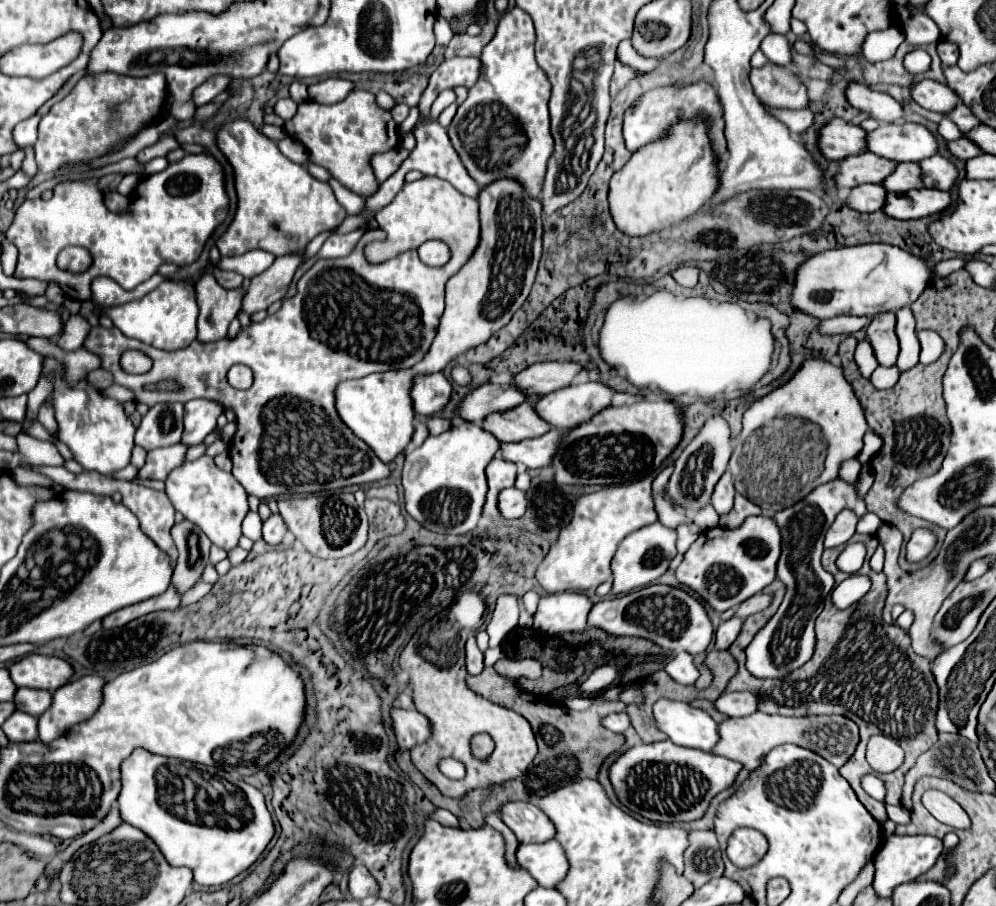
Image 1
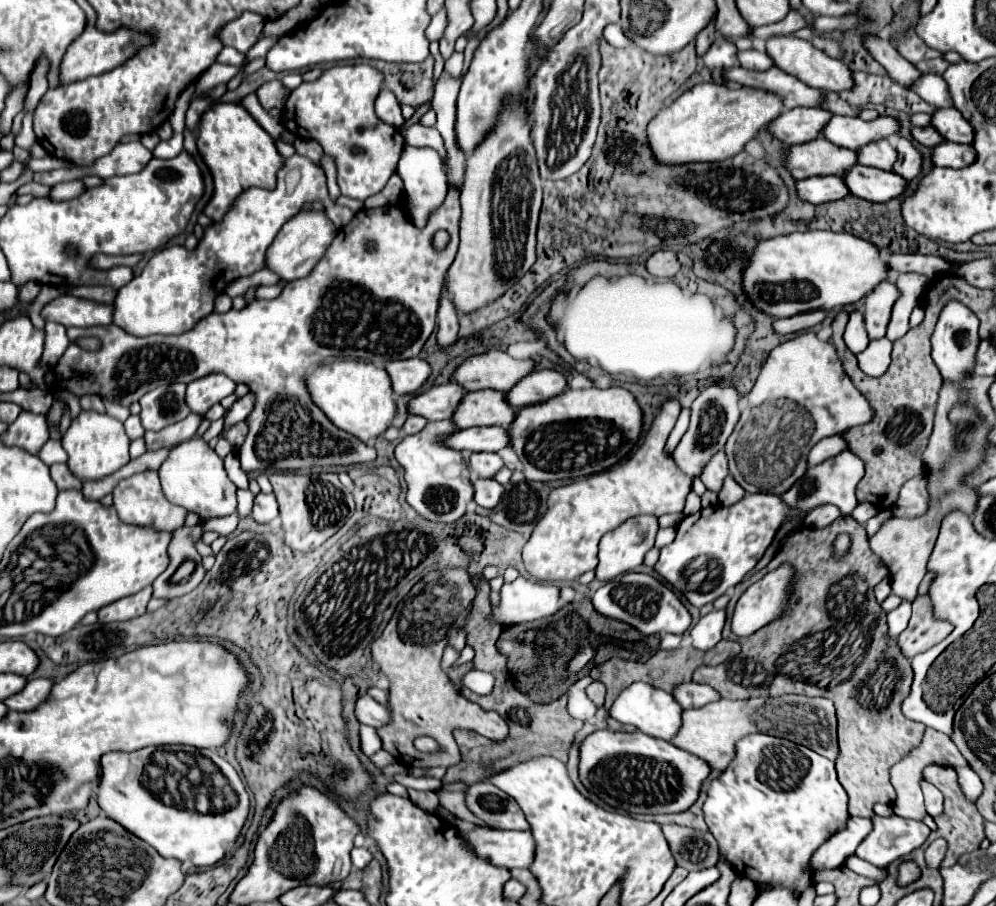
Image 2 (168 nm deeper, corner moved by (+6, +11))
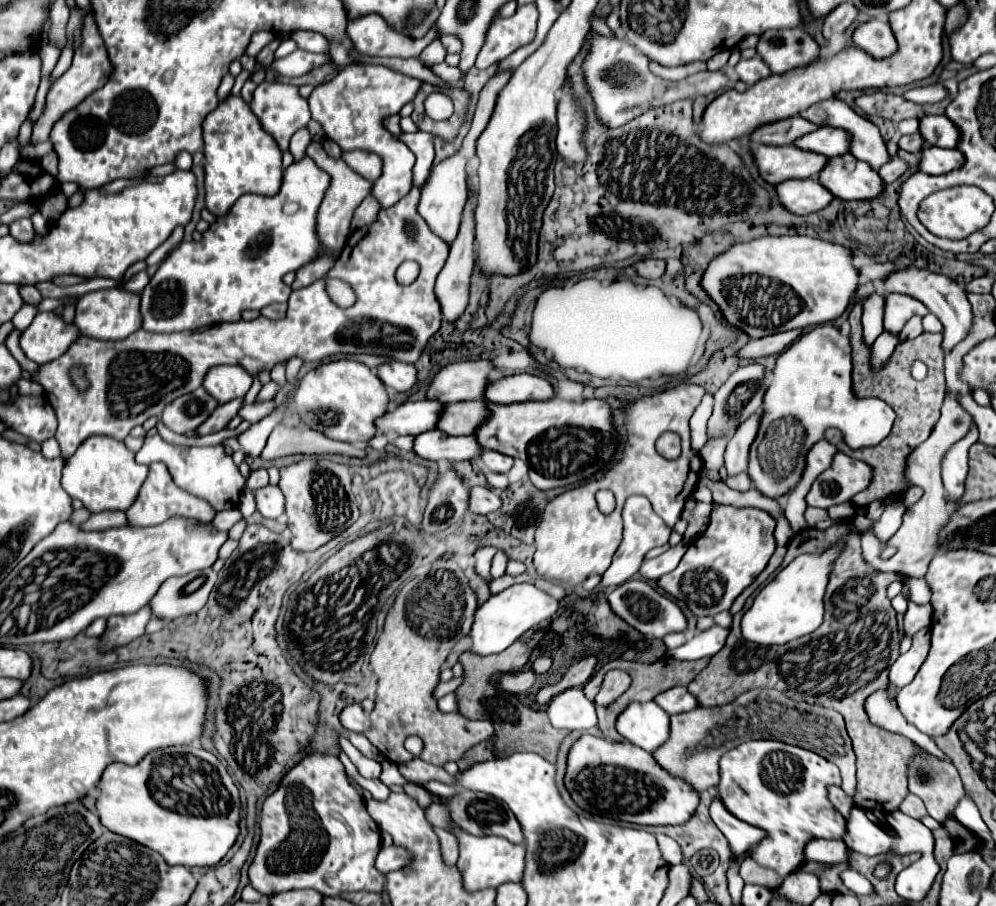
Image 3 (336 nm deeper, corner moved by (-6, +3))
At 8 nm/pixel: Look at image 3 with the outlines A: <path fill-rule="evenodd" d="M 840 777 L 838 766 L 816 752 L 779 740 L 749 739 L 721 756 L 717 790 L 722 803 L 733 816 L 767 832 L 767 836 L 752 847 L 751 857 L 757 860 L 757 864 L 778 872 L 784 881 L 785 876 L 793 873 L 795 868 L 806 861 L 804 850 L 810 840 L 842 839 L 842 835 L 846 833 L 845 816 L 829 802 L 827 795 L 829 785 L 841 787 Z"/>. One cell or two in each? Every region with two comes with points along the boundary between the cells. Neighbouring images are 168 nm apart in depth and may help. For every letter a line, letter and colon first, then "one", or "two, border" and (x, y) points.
A: one

